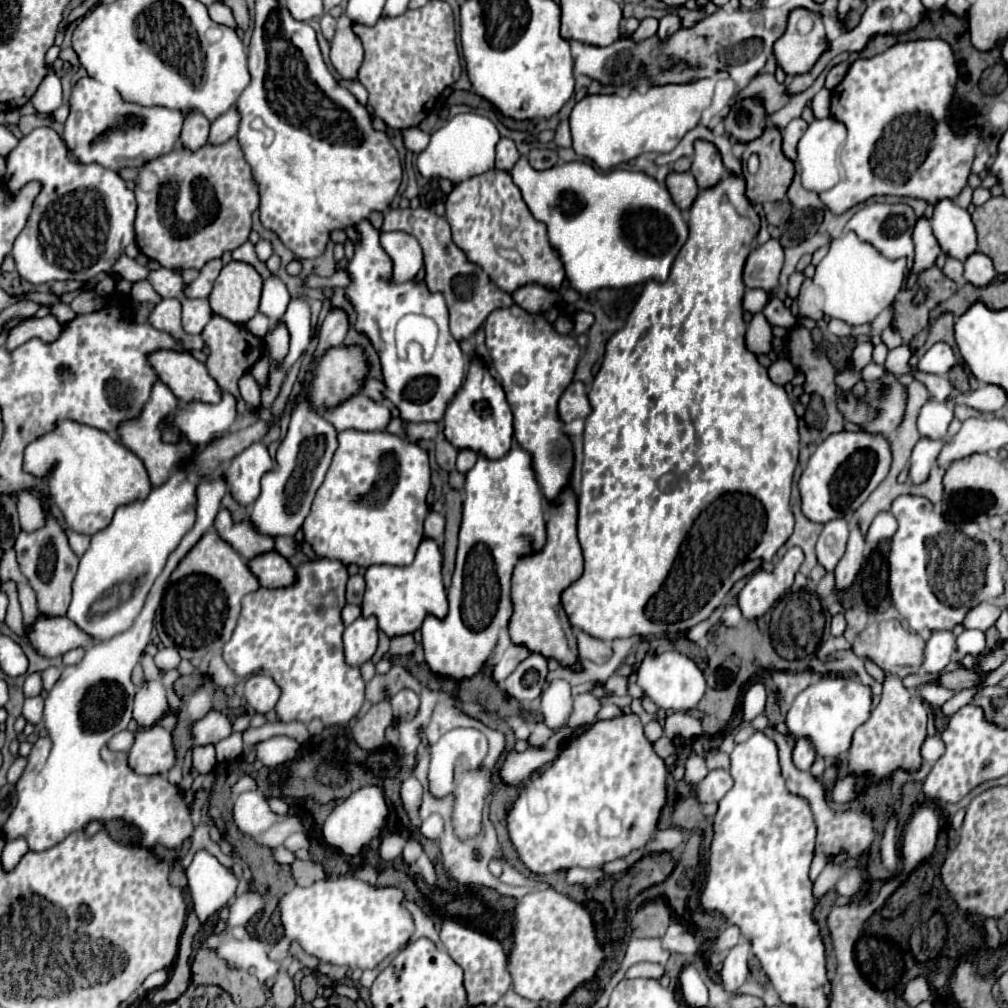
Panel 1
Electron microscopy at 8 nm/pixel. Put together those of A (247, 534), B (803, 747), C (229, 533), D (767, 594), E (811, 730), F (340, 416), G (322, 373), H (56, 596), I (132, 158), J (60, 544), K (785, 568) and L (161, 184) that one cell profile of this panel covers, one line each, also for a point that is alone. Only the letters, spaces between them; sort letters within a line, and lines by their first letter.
A C
B
D K
E
F
G
H J
I
L

